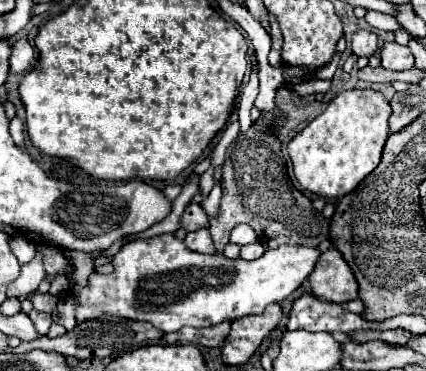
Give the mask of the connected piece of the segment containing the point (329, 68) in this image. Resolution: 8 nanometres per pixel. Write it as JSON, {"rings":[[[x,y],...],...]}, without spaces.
{"rings":[[[335,53],[331,61],[315,73],[315,77],[322,80],[331,79],[339,66],[341,55],[341,53]]]}

